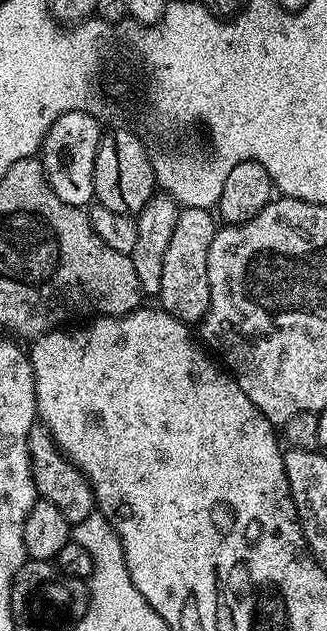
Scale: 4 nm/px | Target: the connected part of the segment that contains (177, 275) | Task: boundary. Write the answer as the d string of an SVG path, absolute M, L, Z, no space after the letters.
M183 207L178 220L174 224L174 232L170 235L170 244L166 248L166 260L162 260L162 288L158 295L159 305L167 314L174 316L179 322L185 324L199 323L208 310L210 284L206 272L206 260L210 256L210 244L214 240L218 229L218 222L215 222L212 216L214 216L212 210Z

